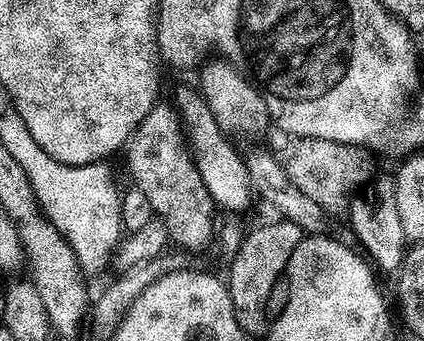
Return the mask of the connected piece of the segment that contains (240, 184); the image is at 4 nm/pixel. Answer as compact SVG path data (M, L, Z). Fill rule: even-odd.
M177 87L173 91L172 106L175 108L193 153L193 160L199 169L199 177L203 177L203 185L207 185L207 193L211 193L214 204L225 211L241 211L249 203L249 198L254 198L254 189L249 183L247 165L242 152L233 148L230 136L215 121L215 113L201 96L200 90L193 87Z

